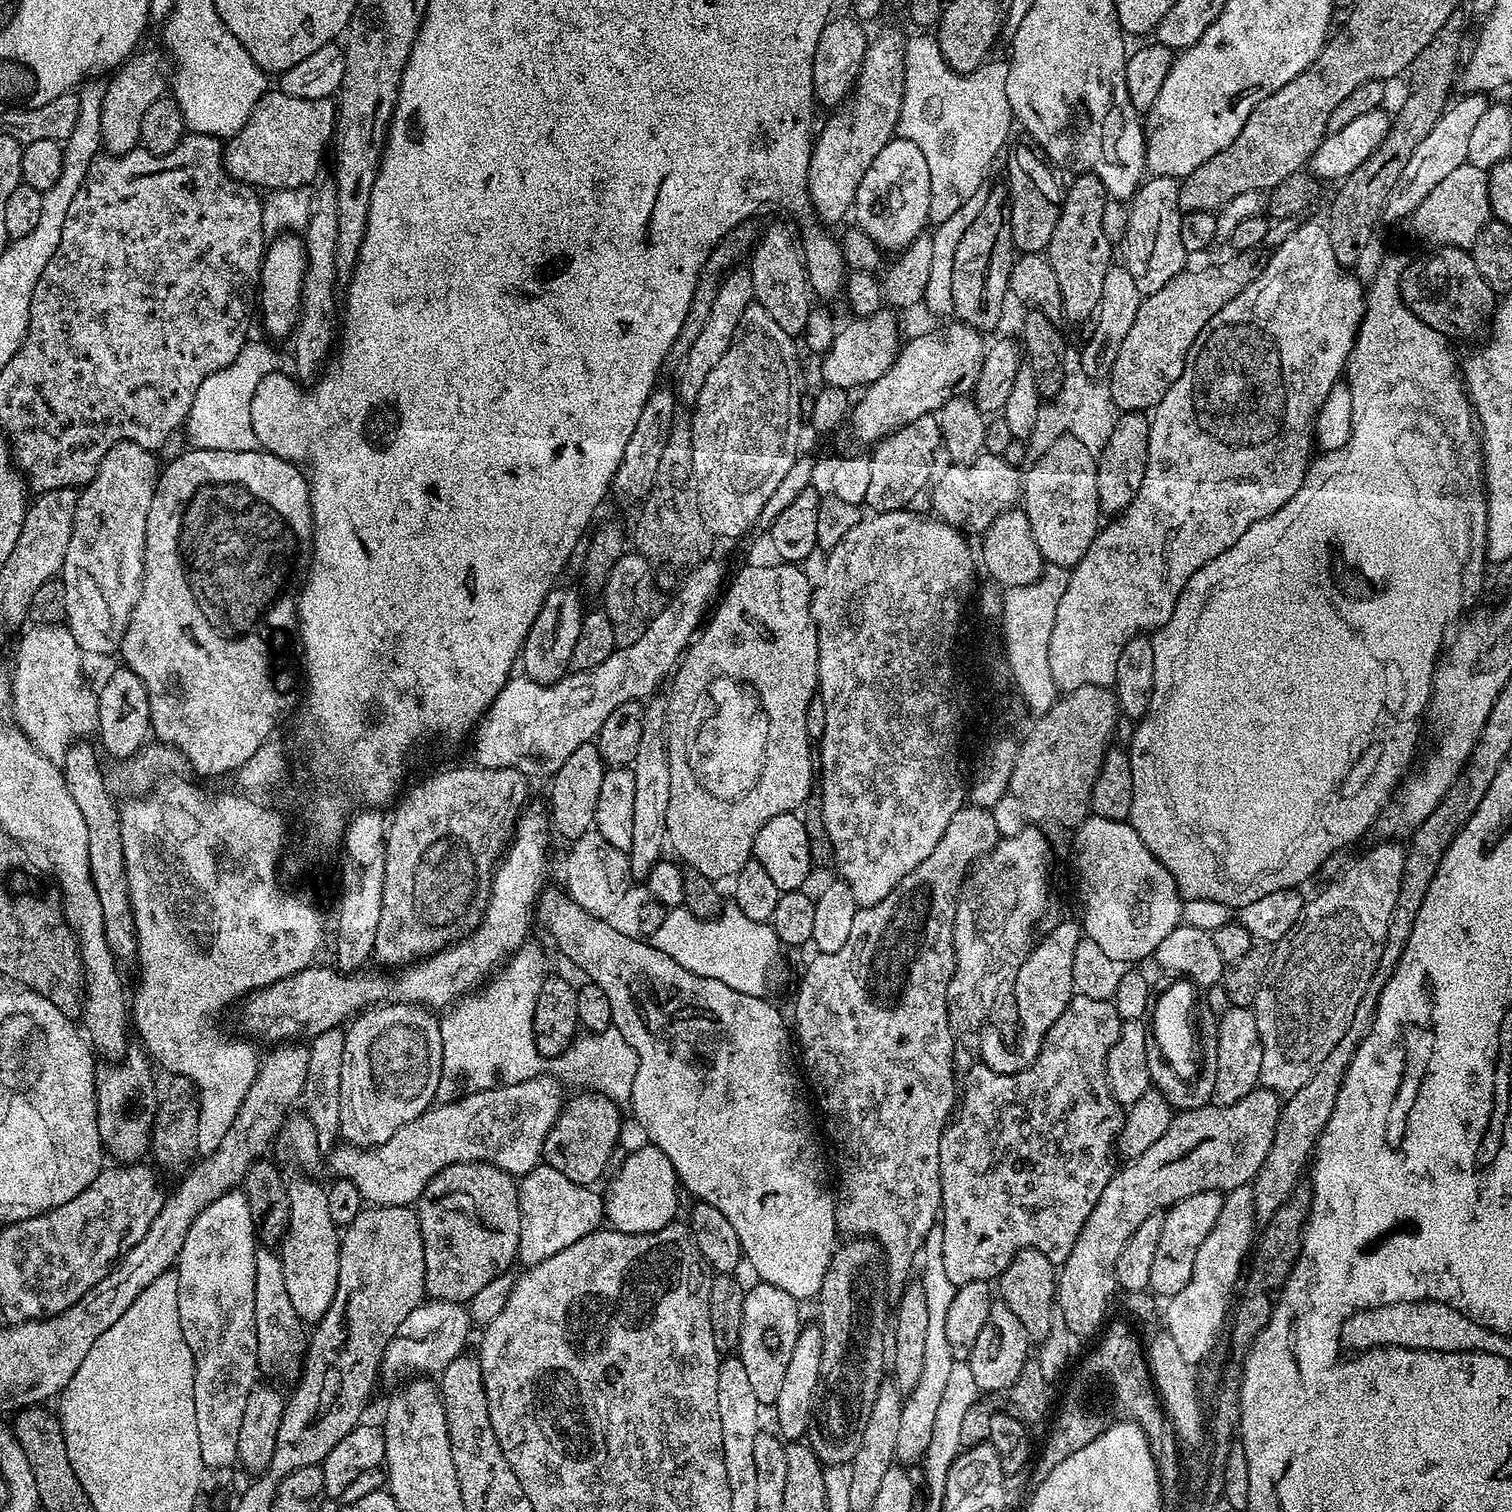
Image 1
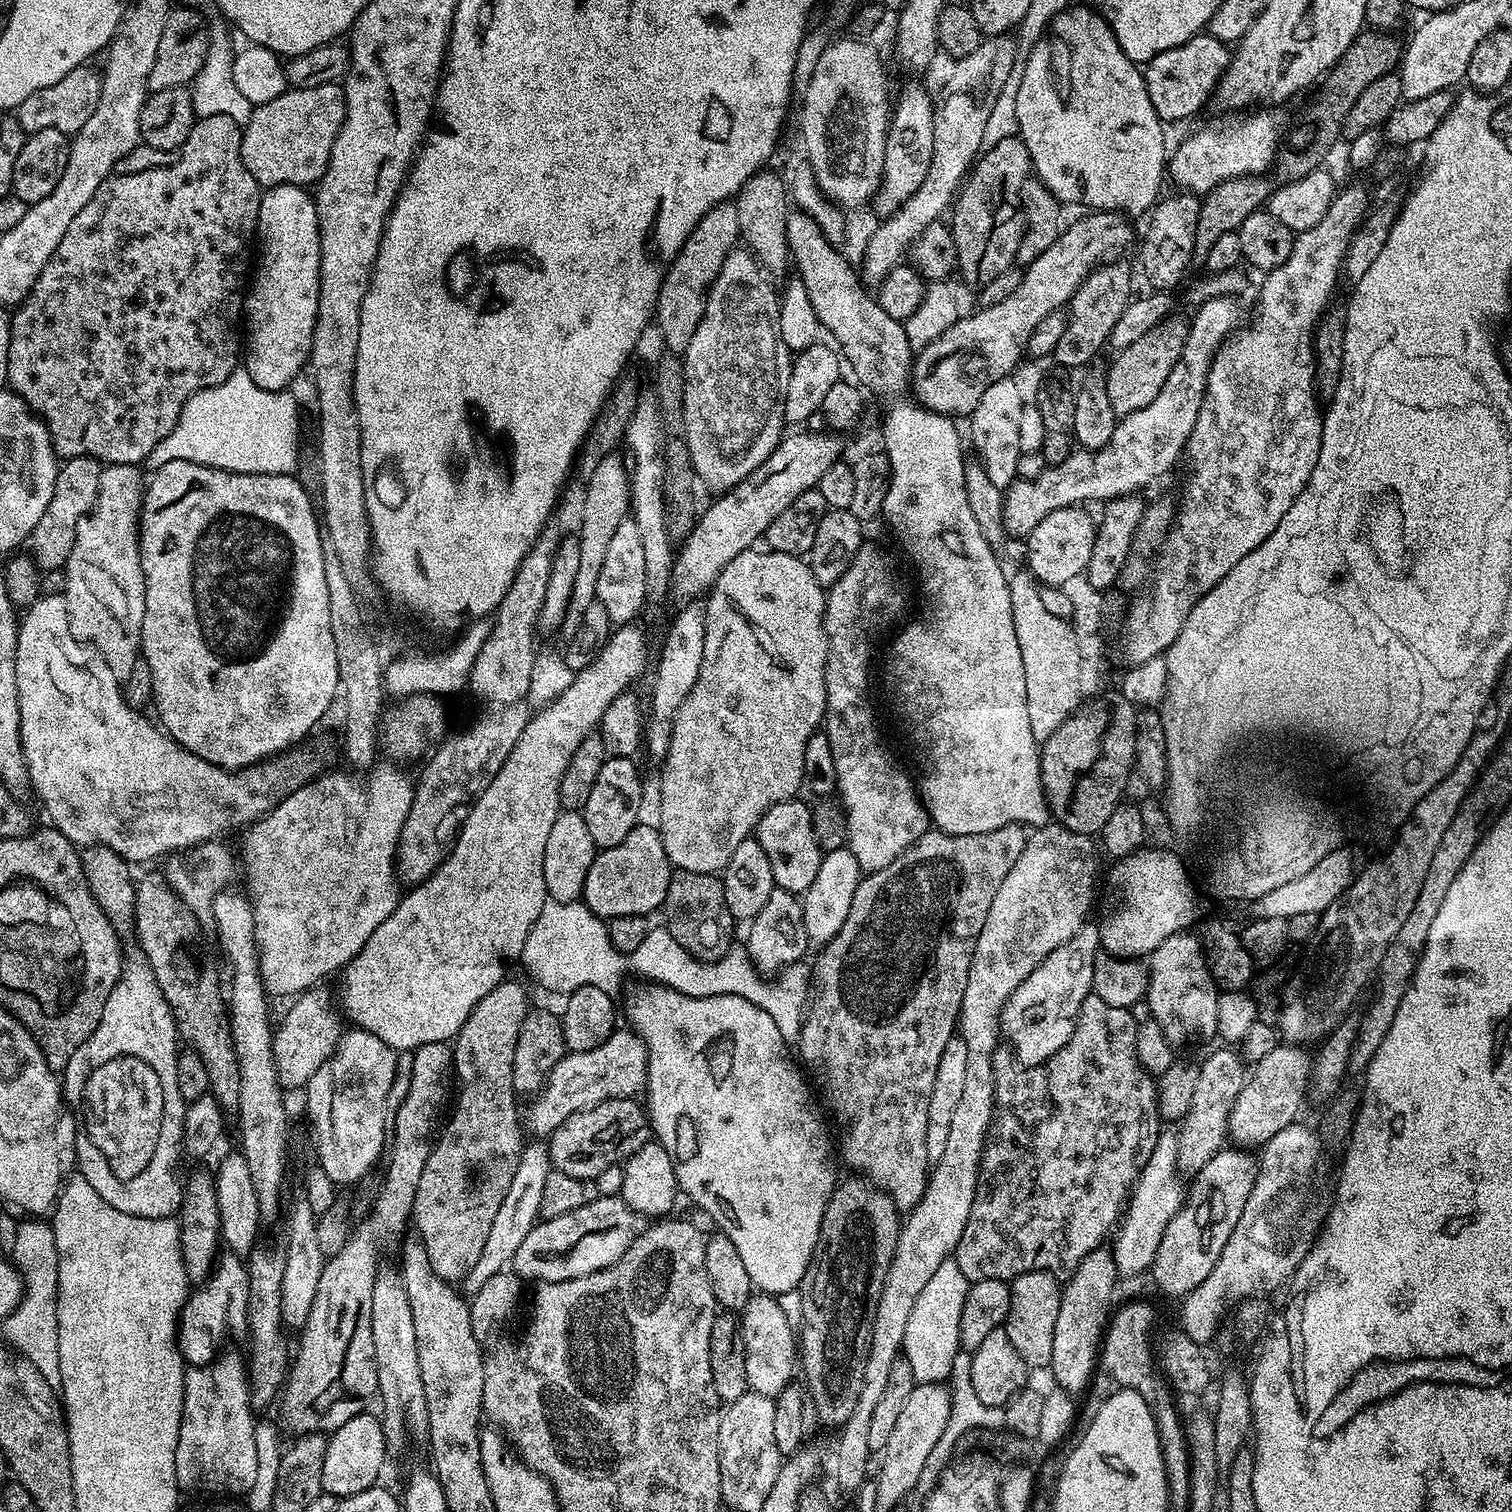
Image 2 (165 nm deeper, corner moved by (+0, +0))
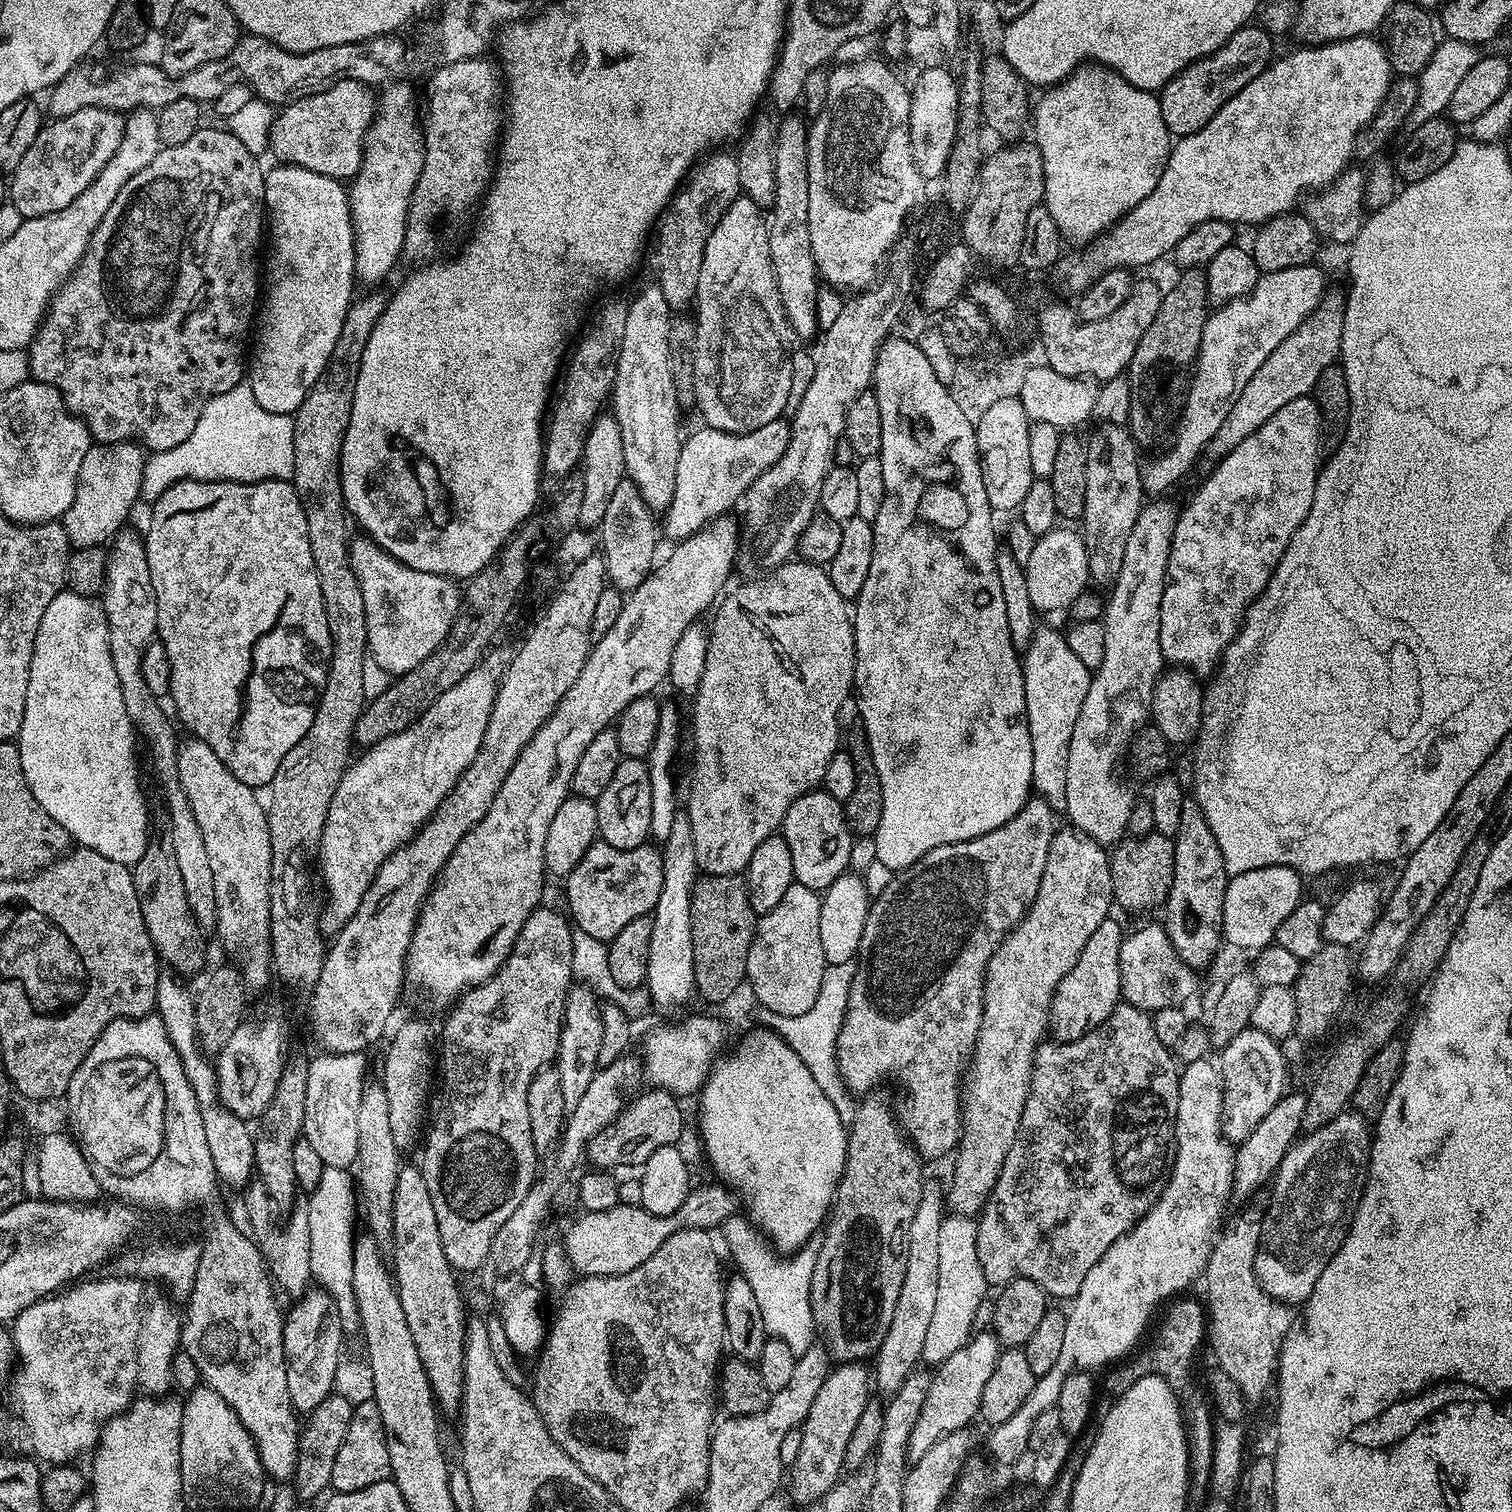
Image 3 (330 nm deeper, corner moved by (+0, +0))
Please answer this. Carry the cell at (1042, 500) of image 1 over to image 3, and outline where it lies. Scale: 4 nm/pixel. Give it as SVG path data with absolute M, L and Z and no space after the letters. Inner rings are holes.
M1056 526L1052 531L1037 539L1027 564L1023 565L1026 574L1026 590L1030 590L1030 602L1037 613L1060 612L1071 609L1075 600L1089 587L1088 555L1084 537L1079 531Z

